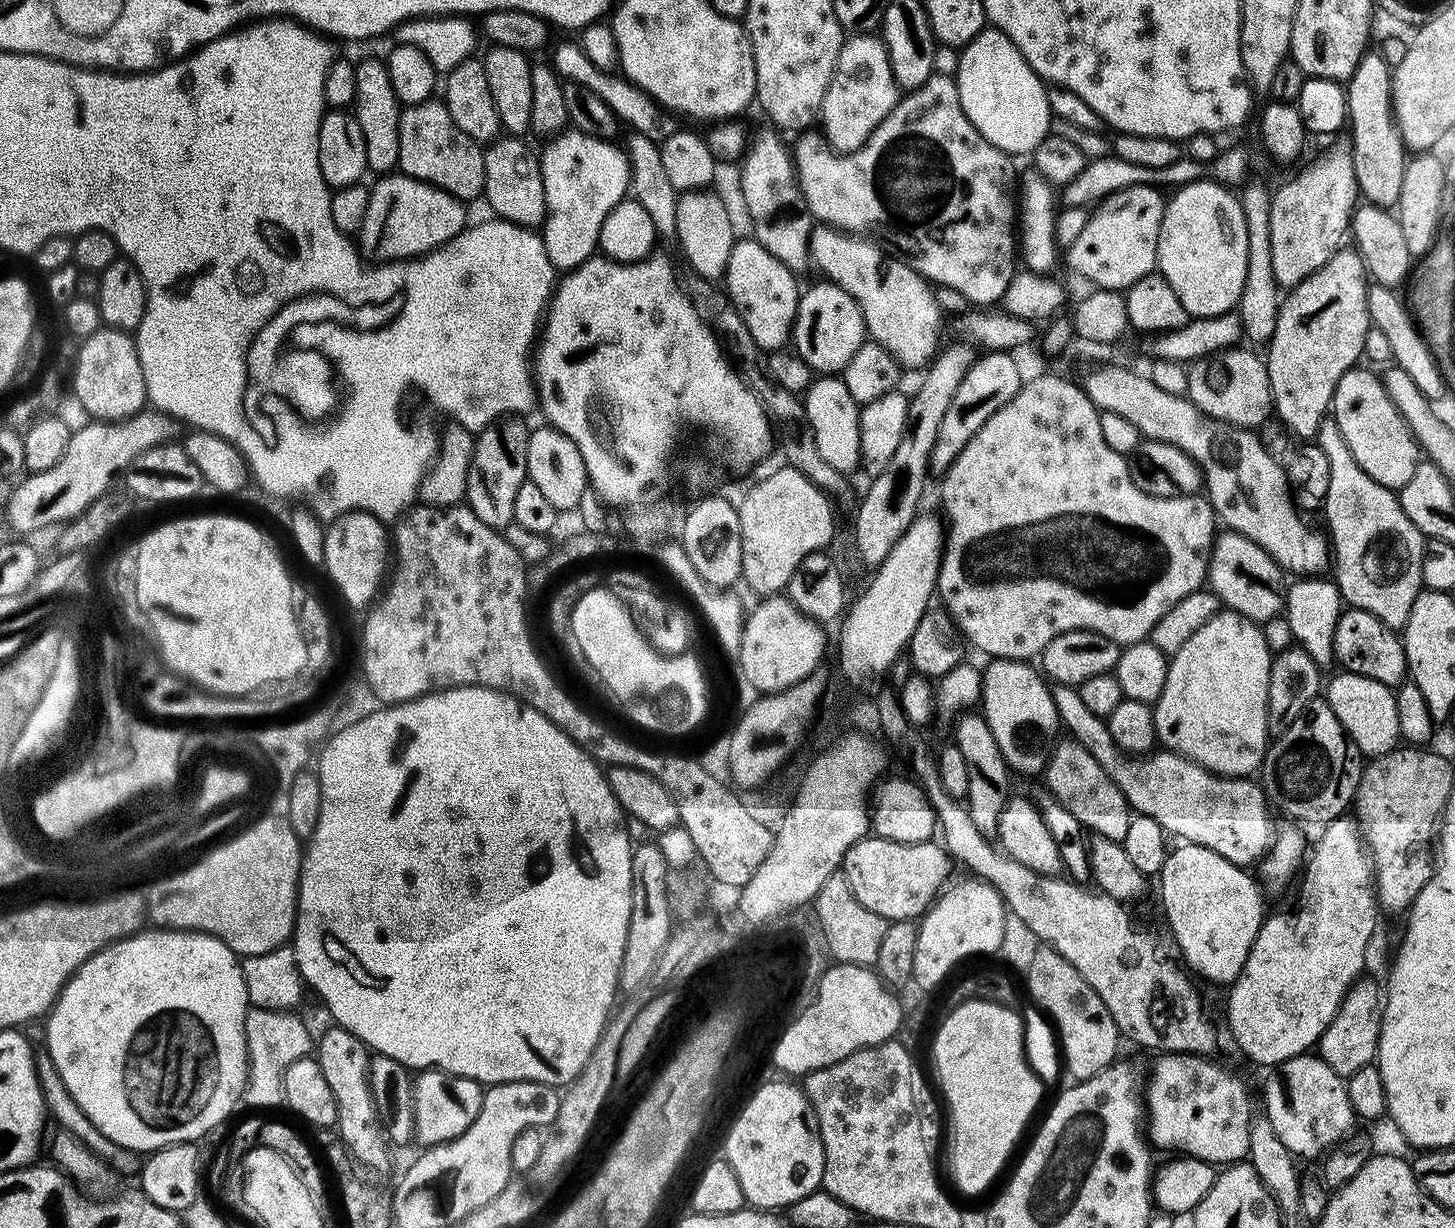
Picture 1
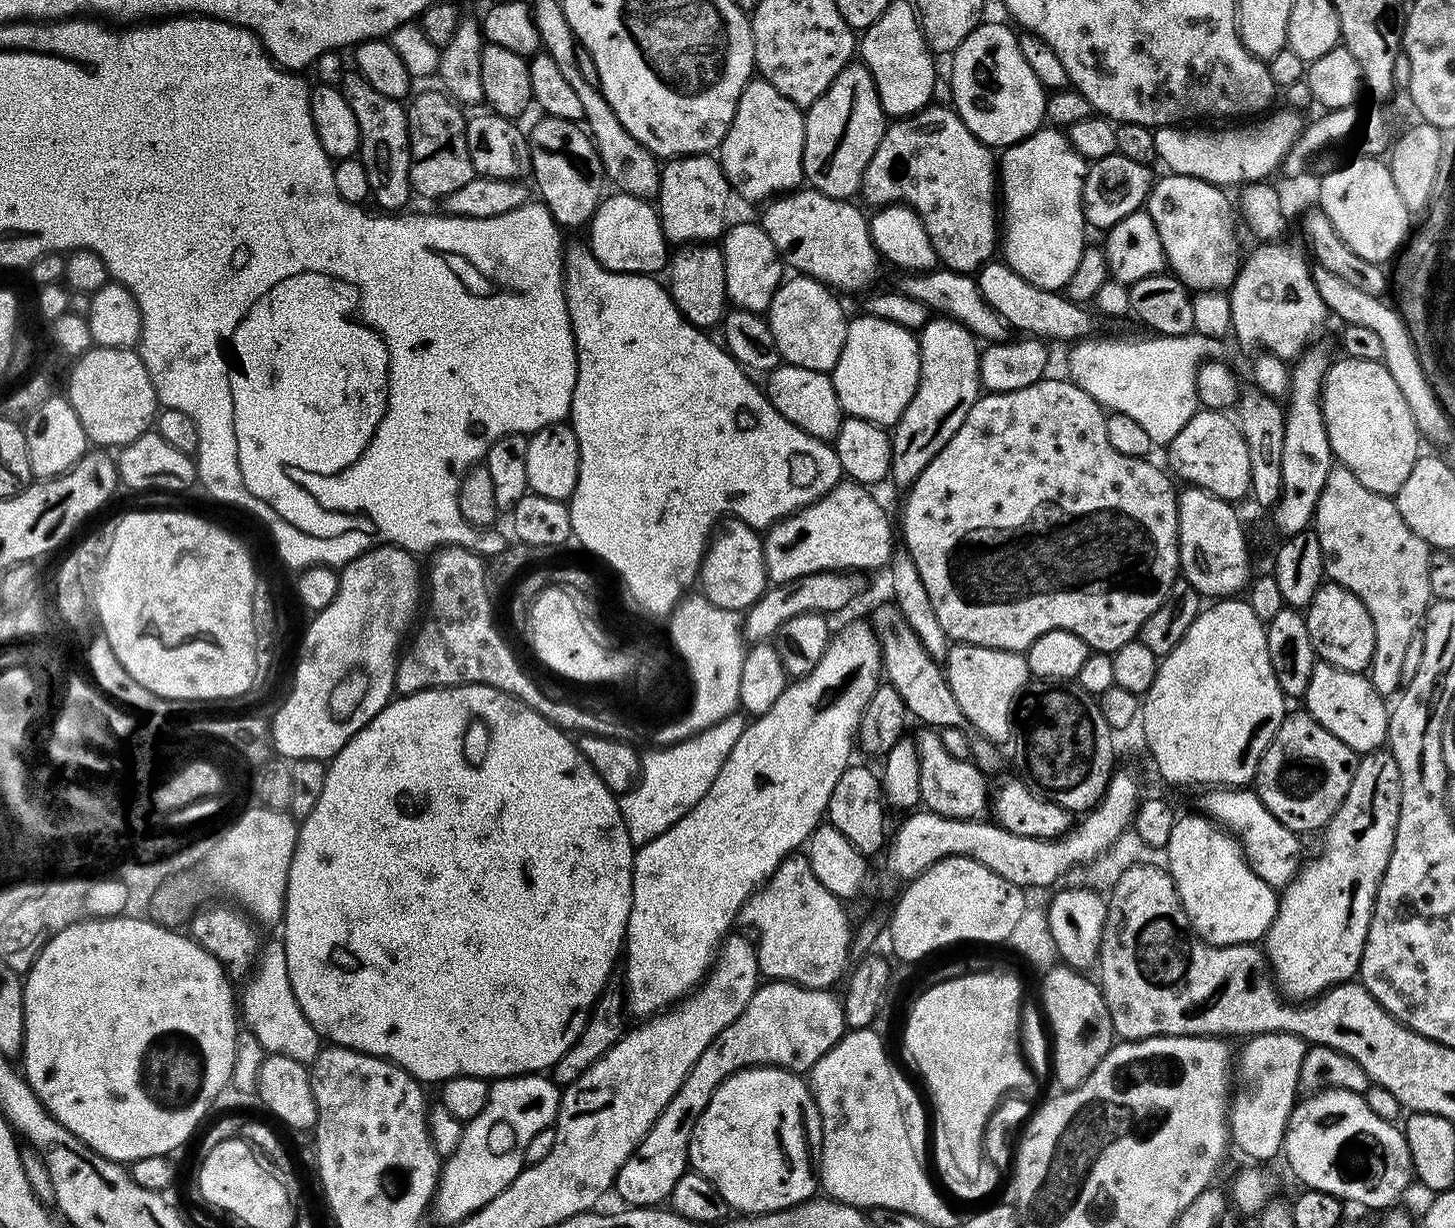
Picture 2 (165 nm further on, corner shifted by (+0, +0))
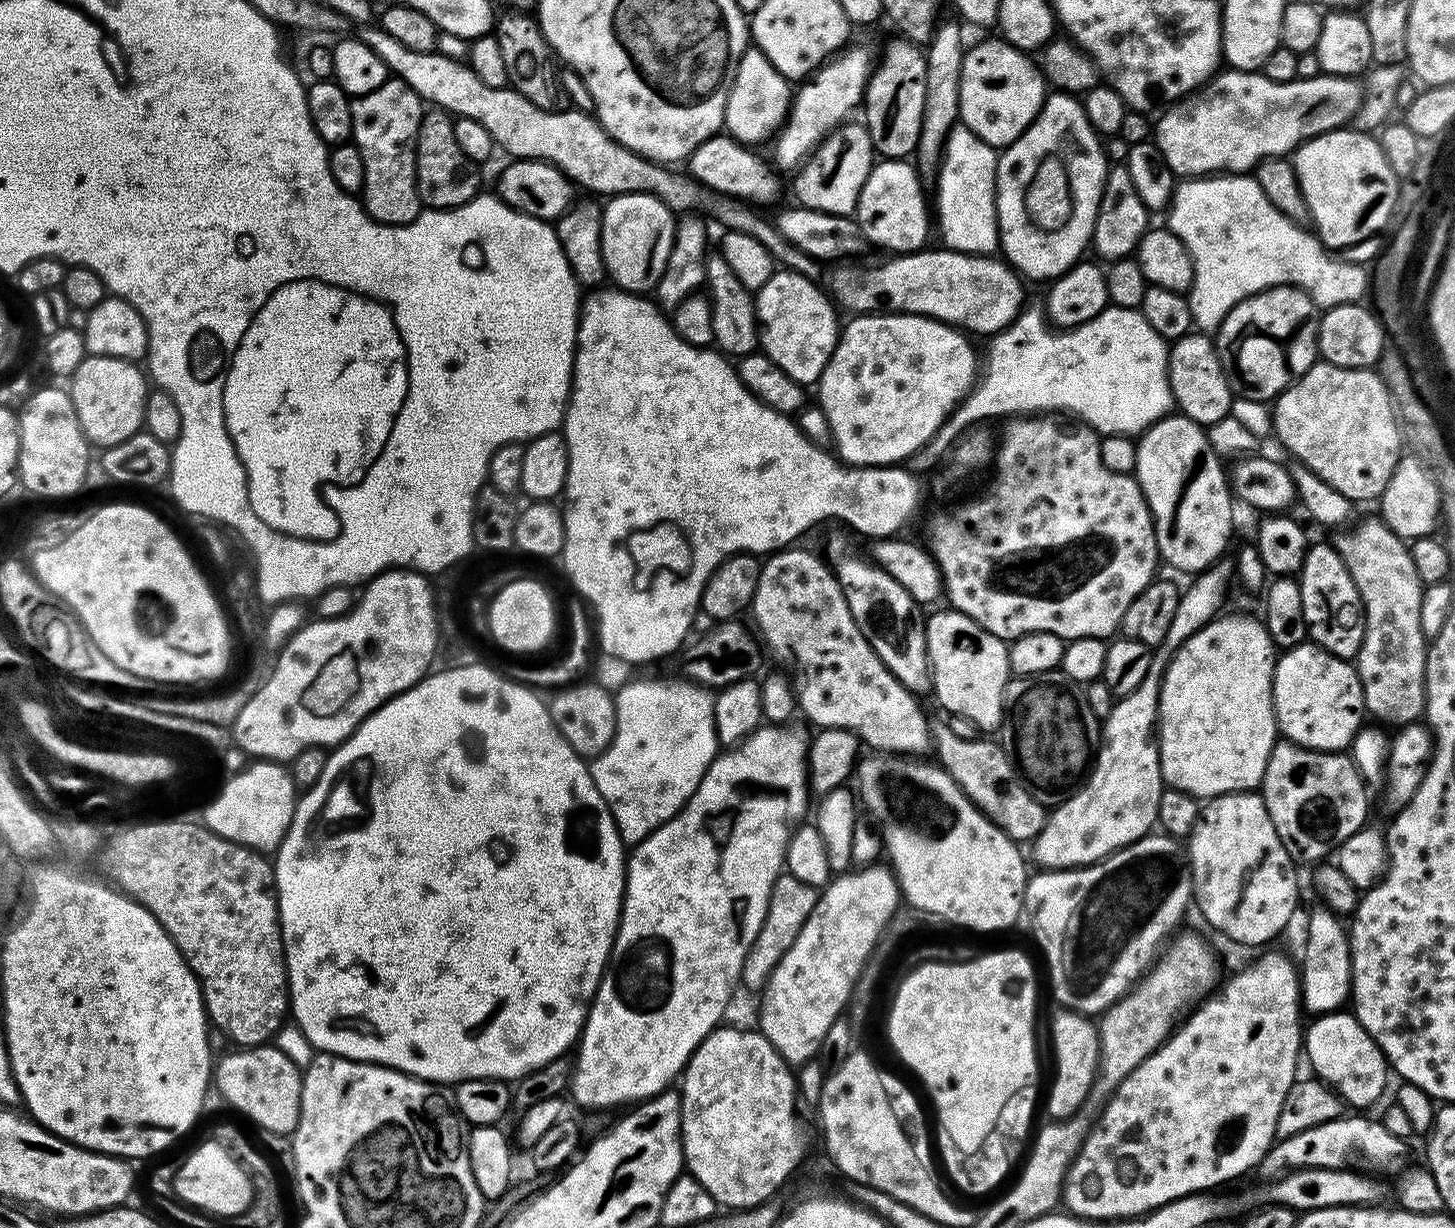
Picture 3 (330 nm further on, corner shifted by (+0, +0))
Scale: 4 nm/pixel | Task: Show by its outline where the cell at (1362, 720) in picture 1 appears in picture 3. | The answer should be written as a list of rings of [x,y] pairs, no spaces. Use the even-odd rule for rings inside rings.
[[[1311,640],[1285,649],[1277,657],[1275,674],[1272,675],[1272,701],[1279,735],[1292,744],[1313,748],[1319,752],[1344,752],[1351,749],[1356,732],[1366,720],[1361,680],[1355,667],[1349,661],[1339,659],[1318,647]]]

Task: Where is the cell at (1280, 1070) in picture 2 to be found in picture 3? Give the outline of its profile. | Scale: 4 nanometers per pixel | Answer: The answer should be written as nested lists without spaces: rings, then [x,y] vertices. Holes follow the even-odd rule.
[[[1325,906],[1308,916],[1308,933],[1304,936],[1304,961],[1299,961],[1300,999],[1305,1013],[1323,1014],[1343,1009],[1352,991],[1352,959],[1348,933],[1341,917]]]

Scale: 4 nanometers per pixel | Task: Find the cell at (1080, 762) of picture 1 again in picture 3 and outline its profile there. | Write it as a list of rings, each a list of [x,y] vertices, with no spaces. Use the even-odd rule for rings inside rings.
[[[1057,670],[1055,672],[1045,672],[1043,676],[1018,676],[1009,679],[1006,690],[1004,691],[1004,713],[1000,719],[1000,726],[998,729],[999,735],[1008,736],[1008,741],[1003,741],[1002,747],[1004,753],[1008,756],[1008,763],[1014,771],[1016,776],[1020,779],[1021,784],[1027,788],[1039,804],[1045,806],[1055,806],[1066,802],[1074,793],[1079,790],[1081,784],[1084,783],[1093,763],[1097,748],[1100,746],[1100,730],[1102,724],[1097,720],[1094,710],[1090,710],[1088,699],[1084,697],[1081,685],[1073,682],[1069,676],[1065,676],[1063,672]]]

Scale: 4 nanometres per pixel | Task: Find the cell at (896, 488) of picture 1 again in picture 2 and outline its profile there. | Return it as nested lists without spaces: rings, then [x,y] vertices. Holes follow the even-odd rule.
[[[855,571],[812,572],[801,580],[795,581],[789,588],[787,584],[769,587],[753,602],[751,608],[743,613],[743,637],[748,642],[768,642],[775,637],[780,628],[790,618],[803,612],[833,614],[840,612],[851,600],[860,596],[864,588],[865,577]],[[792,591],[792,592],[788,592]]]

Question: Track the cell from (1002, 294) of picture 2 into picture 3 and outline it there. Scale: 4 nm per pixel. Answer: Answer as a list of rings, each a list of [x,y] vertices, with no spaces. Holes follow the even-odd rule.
[[[939,250],[940,252],[906,252],[892,254],[889,260],[845,260],[833,263],[827,269],[826,291],[837,309],[845,308],[848,314],[875,314],[877,312],[909,312],[911,316],[929,316],[941,320],[965,333],[977,332],[991,338],[1015,322],[1025,307],[1021,277],[1003,259],[992,256],[971,256],[965,252]]]

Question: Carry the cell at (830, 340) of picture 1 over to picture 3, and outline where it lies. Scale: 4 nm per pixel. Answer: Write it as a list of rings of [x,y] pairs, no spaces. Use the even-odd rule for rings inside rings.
[[[776,270],[758,289],[754,299],[756,323],[760,326],[759,347],[764,355],[794,378],[794,382],[815,385],[826,370],[826,362],[830,362],[842,331],[841,321],[836,321],[837,309],[827,291],[817,281],[808,280],[802,274]]]

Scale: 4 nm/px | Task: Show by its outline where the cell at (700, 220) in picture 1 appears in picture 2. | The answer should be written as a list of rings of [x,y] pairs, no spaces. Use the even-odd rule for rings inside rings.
[[[701,242],[698,244],[685,244],[677,247],[671,253],[670,263],[667,265],[666,273],[672,279],[670,291],[672,300],[676,303],[676,309],[698,329],[712,330],[719,325],[726,315],[726,307],[729,303],[728,291],[726,290],[726,266],[724,265],[723,251],[715,243]]]

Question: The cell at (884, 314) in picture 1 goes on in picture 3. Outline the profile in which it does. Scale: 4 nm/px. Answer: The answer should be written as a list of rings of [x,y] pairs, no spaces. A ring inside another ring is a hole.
[[[727,134],[711,136],[698,150],[694,150],[686,161],[687,171],[692,179],[699,184],[705,184],[713,192],[720,192],[723,196],[735,197],[752,206],[768,204],[780,192],[781,177],[760,156],[755,156],[751,147],[745,146]]]

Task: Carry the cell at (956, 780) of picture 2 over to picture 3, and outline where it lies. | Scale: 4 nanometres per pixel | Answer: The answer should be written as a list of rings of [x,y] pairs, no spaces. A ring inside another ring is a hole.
[[[789,546],[777,550],[761,563],[758,590],[750,605],[752,620],[757,628],[755,631],[766,645],[767,655],[769,652],[785,668],[781,669],[794,678],[799,711],[804,711],[816,723],[817,729],[845,728],[880,754],[916,756],[924,754],[927,748],[929,751],[933,747],[932,730],[930,720],[924,717],[924,712],[916,701],[919,699],[910,689],[902,686],[894,674],[890,674],[878,654],[874,654],[870,642],[866,642],[833,569],[828,564],[824,565],[814,553],[800,547]]]

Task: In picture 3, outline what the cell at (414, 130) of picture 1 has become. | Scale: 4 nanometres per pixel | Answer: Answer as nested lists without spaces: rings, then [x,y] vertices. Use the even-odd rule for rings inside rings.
[[[443,110],[425,111],[416,139],[416,189],[421,205],[432,210],[457,208],[470,202],[481,191],[477,165],[458,146],[454,138],[454,120]]]

